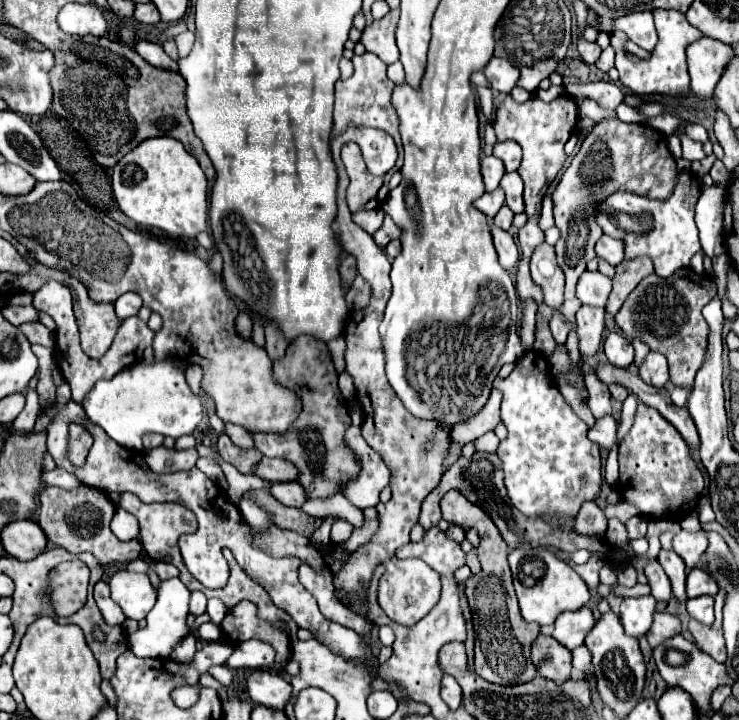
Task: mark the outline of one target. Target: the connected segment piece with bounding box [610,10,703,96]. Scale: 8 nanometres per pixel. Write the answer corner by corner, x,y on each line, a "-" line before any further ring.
653,10
655,16
655,28
657,28
657,46
651,52
651,58
640,59
638,62
628,60
624,45
628,41
626,34
615,31
610,37
610,44
616,51
615,68
619,70
619,80
625,88
629,88
637,96
649,96
649,94
663,94
663,96
681,96
689,92
689,74
687,74
687,62
685,62
685,48
693,44
703,34
691,26
683,12
677,10

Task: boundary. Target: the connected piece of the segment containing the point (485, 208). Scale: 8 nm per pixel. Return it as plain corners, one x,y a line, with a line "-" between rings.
497,188
497,190
493,190
493,192
485,192
485,194
483,194
481,198
477,198
473,204
475,204
475,208
481,210
485,216
493,218
493,216
499,212
499,208
505,204
503,188

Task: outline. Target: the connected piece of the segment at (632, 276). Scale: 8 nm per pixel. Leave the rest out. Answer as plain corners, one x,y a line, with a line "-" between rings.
637,258
637,260
623,260
617,268
617,274
613,276
613,290
609,294
605,312
611,316
623,306
625,298
631,294
631,290
653,272
653,264
647,258

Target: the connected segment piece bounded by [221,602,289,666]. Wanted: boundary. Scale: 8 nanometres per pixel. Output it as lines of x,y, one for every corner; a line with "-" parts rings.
239,602
233,606
221,622
221,630
223,638
231,640
233,644
251,638
269,642
277,652
275,662
281,666
289,662
289,634
277,626
271,626
271,622
263,622
257,616
257,606
253,602

